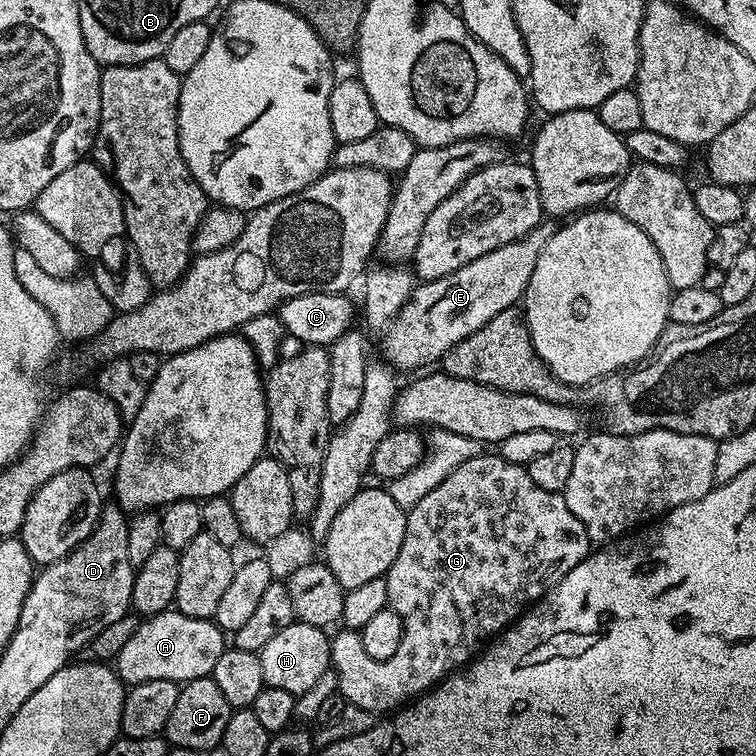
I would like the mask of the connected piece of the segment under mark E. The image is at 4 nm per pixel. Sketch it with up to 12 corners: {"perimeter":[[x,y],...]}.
{"perimeter":[[551,219],[417,283],[382,333],[396,370],[427,369],[516,308]]}

